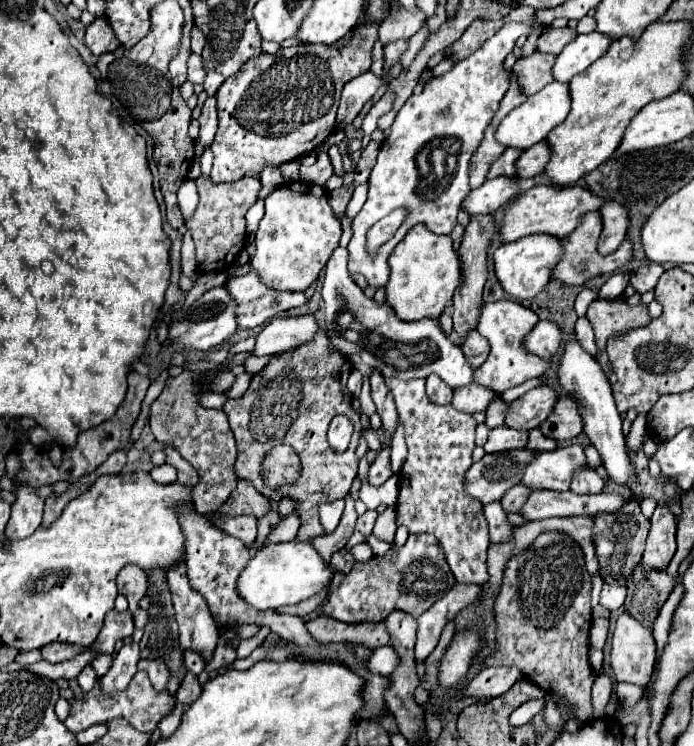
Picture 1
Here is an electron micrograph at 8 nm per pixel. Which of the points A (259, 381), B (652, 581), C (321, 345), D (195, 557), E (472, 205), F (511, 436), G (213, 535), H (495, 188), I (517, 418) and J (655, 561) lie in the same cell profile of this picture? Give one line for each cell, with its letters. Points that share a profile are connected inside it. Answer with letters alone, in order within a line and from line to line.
A C
B
D G
E H
F
I
J

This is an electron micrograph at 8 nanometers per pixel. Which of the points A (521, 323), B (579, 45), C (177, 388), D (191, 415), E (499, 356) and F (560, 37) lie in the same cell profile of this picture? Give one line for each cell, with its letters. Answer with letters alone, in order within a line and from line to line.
A E
B
C D
F

